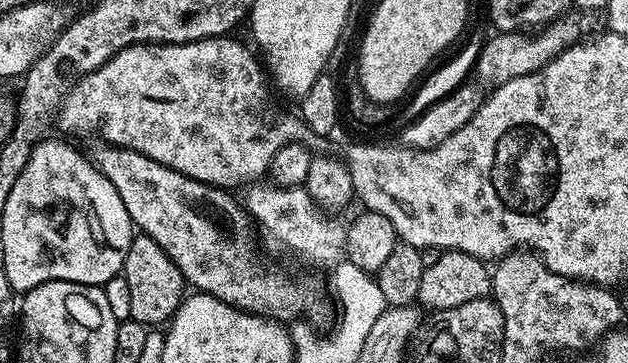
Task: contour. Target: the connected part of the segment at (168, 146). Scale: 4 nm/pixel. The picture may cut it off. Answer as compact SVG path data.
M232 36L122 48L102 68L73 84L54 119L55 125L68 134L97 134L101 143L130 148L207 186L233 188L242 182L251 183L269 173L274 156L287 142L308 144L314 138L303 118L287 114L276 103L269 75L261 59L253 54Z

